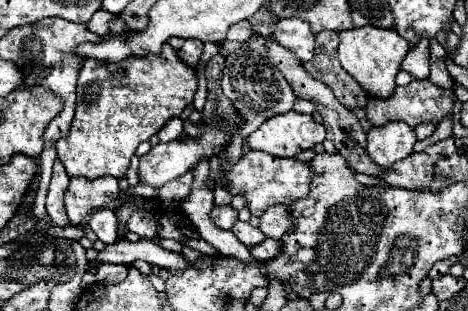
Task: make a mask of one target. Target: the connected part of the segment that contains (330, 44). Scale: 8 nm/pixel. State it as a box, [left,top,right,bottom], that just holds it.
[303,30,367,110]

